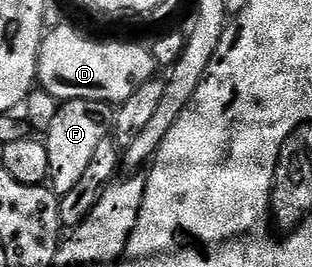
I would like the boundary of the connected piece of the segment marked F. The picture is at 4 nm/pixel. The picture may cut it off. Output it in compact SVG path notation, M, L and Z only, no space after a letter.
M73 100L60 105L53 124L45 131L45 141L49 152L49 185L56 194L68 194L81 180L89 165L93 151L102 142L108 141L113 130L113 110L106 102L97 100Z

